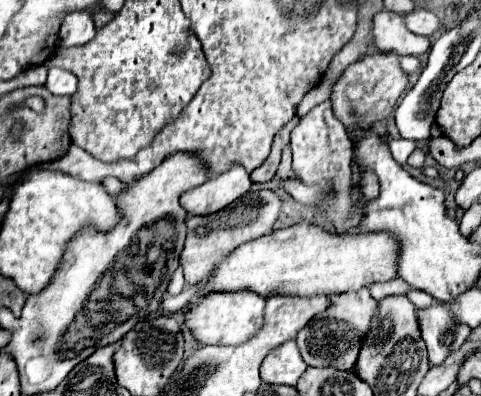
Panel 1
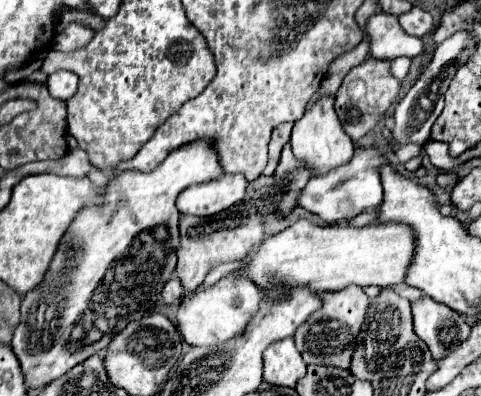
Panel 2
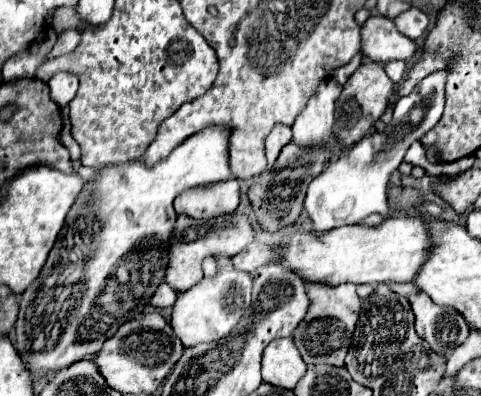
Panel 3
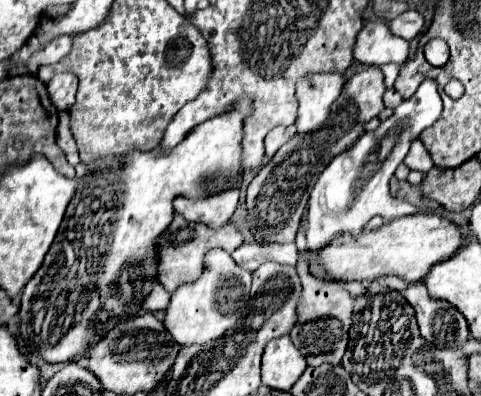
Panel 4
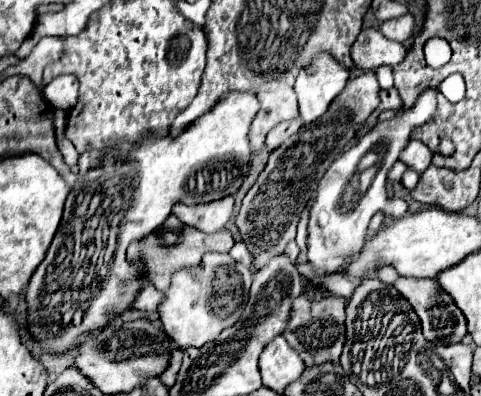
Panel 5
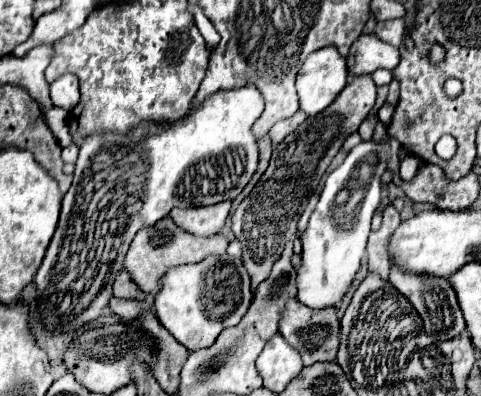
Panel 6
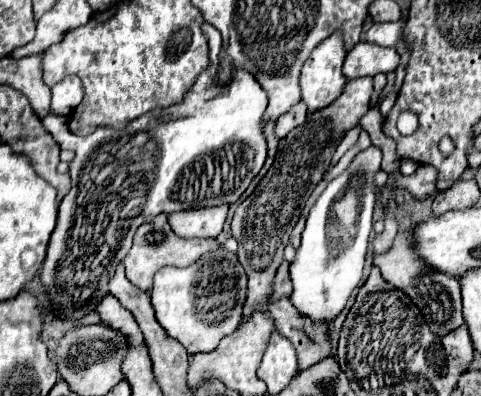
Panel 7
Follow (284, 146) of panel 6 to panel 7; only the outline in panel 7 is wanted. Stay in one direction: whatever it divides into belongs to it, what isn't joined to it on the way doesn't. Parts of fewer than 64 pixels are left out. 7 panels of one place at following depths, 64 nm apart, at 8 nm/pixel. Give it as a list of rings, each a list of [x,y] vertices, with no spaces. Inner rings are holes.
[[[356,78],[346,82],[344,92],[328,108],[308,114],[306,122],[294,128],[286,138],[280,140],[276,160],[266,176],[260,180],[252,196],[248,196],[232,218],[232,236],[238,240],[238,260],[248,276],[248,294],[244,302],[242,322],[252,316],[256,308],[264,308],[268,296],[272,294],[272,276],[276,276],[282,264],[282,254],[292,234],[298,216],[310,198],[316,184],[322,180],[330,166],[330,158],[342,140],[344,132],[360,122],[368,112],[368,102],[372,96],[372,78]]]

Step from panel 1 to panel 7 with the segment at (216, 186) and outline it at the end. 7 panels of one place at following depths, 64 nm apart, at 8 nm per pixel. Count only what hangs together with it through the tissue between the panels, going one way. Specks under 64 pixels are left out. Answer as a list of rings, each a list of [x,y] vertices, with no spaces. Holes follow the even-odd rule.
[[[228,206],[182,210],[168,216],[170,228],[180,238],[216,238],[226,222]]]

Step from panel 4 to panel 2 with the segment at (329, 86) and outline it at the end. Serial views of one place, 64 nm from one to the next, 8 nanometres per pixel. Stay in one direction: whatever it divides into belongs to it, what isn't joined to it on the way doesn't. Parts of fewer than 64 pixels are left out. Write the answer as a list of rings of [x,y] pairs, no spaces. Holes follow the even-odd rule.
[[[320,96],[314,106],[310,106],[304,116],[294,122],[294,128],[292,128],[292,150],[294,150],[294,156],[298,160],[302,160],[312,172],[314,176],[320,176],[332,168],[338,168],[342,164],[348,164],[348,160],[352,158],[354,154],[354,142],[346,136],[346,132],[342,130],[342,124],[334,112],[334,96]]]

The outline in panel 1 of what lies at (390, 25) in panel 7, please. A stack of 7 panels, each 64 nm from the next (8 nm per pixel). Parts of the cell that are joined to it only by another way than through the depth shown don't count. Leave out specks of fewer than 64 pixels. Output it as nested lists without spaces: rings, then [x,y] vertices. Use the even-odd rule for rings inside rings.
[[[414,8],[410,14],[404,16],[404,24],[408,26],[410,32],[420,34],[420,36],[432,36],[438,32],[438,18],[436,14],[424,10],[424,8]]]

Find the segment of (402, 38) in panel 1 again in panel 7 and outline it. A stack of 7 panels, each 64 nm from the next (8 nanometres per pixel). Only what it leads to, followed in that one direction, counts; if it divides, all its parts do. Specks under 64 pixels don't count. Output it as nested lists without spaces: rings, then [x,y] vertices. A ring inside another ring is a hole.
[[[358,42],[348,52],[342,72],[348,80],[362,78],[362,76],[376,76],[380,72],[386,74],[390,70],[396,70],[398,62],[400,62],[400,56],[394,48],[380,48],[376,44]]]

